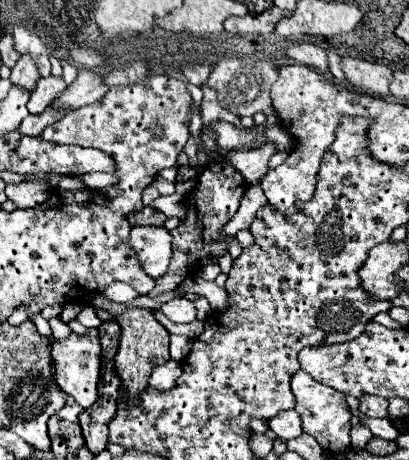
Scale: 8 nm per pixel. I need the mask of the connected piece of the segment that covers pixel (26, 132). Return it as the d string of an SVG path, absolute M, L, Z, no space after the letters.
M47 108L47 110L41 112L41 114L29 114L29 116L19 124L17 130L19 130L23 136L39 136L45 126L55 124L59 118L61 118L59 112L51 112L51 108Z

